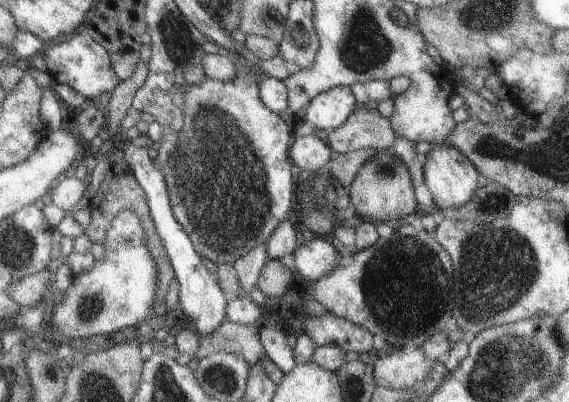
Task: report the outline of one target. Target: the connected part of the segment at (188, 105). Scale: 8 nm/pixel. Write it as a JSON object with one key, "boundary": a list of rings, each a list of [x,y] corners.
{"boundary":[[[230,53],[229,57],[235,69],[229,81],[217,81],[204,76],[182,94],[183,121],[176,139],[177,153],[173,151],[173,155],[167,159],[163,174],[171,213],[191,240],[197,255],[212,264],[232,265],[255,245],[267,242],[269,235],[285,219],[292,195],[289,173],[292,163],[287,157],[287,150],[293,122],[288,116],[271,113],[263,107],[258,98],[259,89],[255,79],[259,75],[267,75],[283,80],[299,69],[279,56],[252,64],[239,53]]]}

